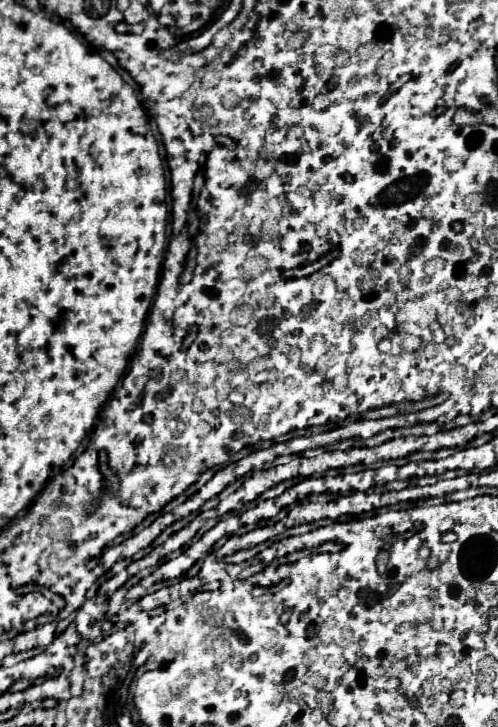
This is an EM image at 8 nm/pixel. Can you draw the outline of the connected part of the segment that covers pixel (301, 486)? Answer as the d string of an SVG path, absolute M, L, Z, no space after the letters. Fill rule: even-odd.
M305 479L305 481L300 481L299 483L293 485L291 488L287 489L282 495L277 497L275 500L281 506L281 503L285 505L285 501L291 501L295 497L308 497L311 494L321 494L326 492L325 485L323 485L323 479Z

